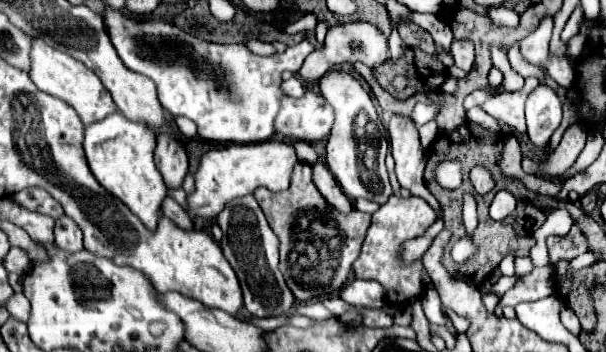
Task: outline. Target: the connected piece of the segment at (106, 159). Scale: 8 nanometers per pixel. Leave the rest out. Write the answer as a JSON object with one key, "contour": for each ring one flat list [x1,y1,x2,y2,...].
{"contour":[[113,113,103,121,85,127,83,149,89,169,99,185,105,187,121,203,125,203,147,229,155,231,161,217,161,203,167,197,163,177,153,163,155,135,145,125,135,125,133,121,123,117,123,113]]}

